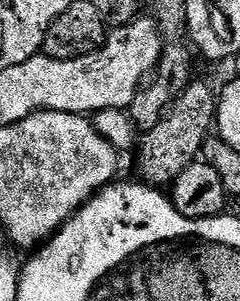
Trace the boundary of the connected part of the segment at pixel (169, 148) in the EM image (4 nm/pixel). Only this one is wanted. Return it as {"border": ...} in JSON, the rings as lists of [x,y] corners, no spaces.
{"border":[[[193,81],[168,108],[153,129],[144,132],[136,144],[137,171],[150,187],[168,188],[187,169],[187,165],[198,162],[206,139],[210,138],[215,127],[217,99],[205,83]]]}

